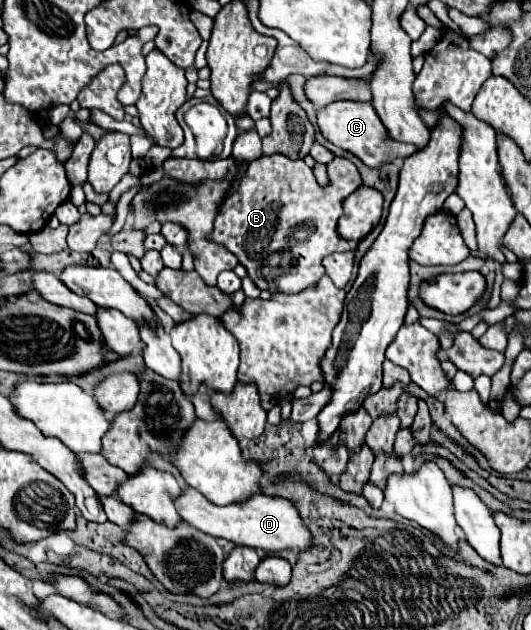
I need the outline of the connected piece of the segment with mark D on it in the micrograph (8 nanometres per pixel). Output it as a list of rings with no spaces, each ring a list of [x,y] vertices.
[[[185,487],[175,497],[175,509],[183,521],[201,529],[207,535],[227,539],[235,545],[261,549],[261,551],[281,551],[281,549],[307,549],[311,547],[311,535],[303,525],[295,505],[287,499],[265,497],[255,493],[251,501],[243,501],[243,505],[223,505],[217,507],[207,501],[199,491]]]

